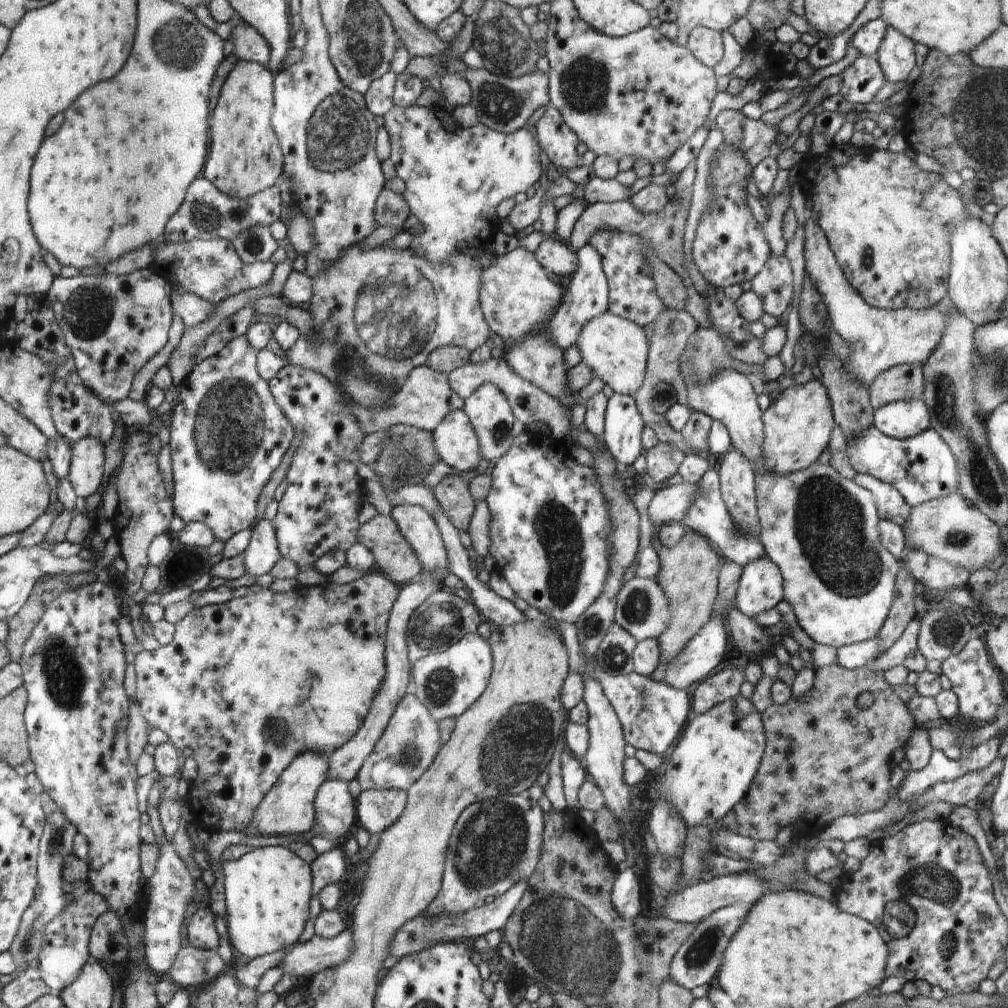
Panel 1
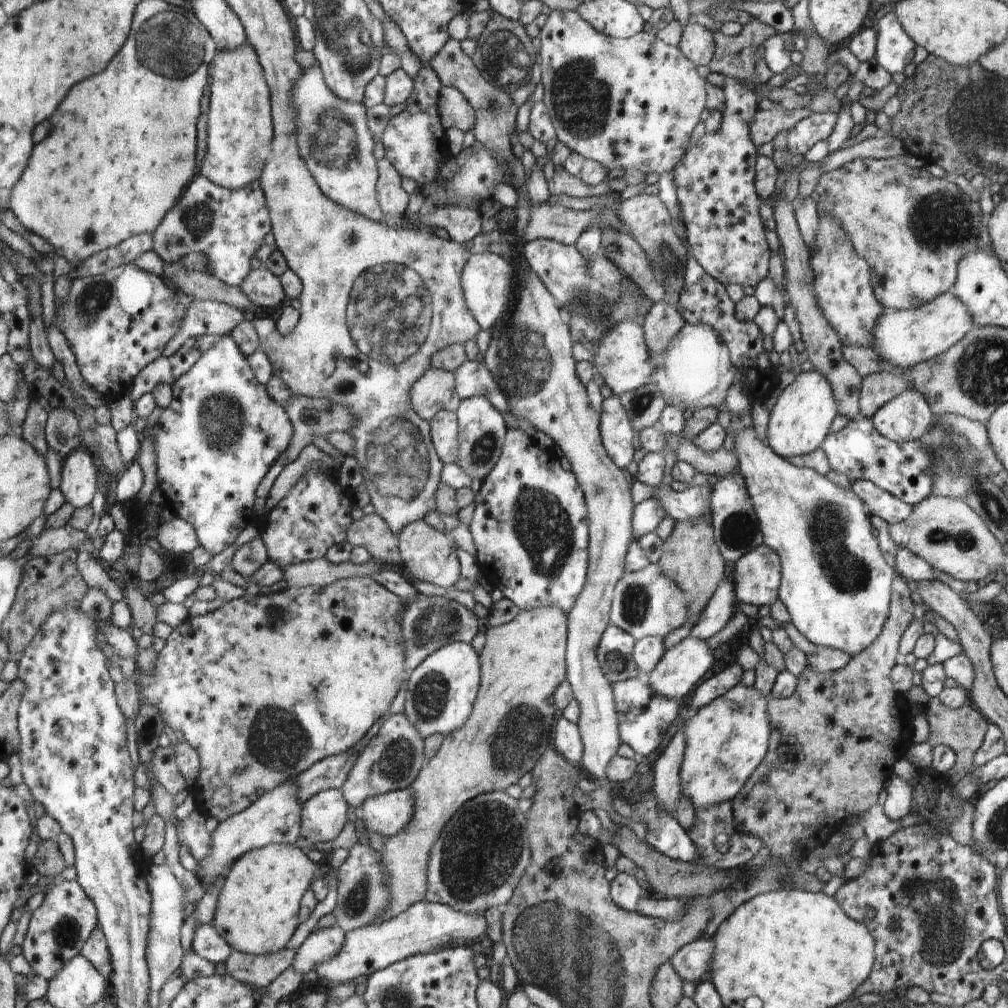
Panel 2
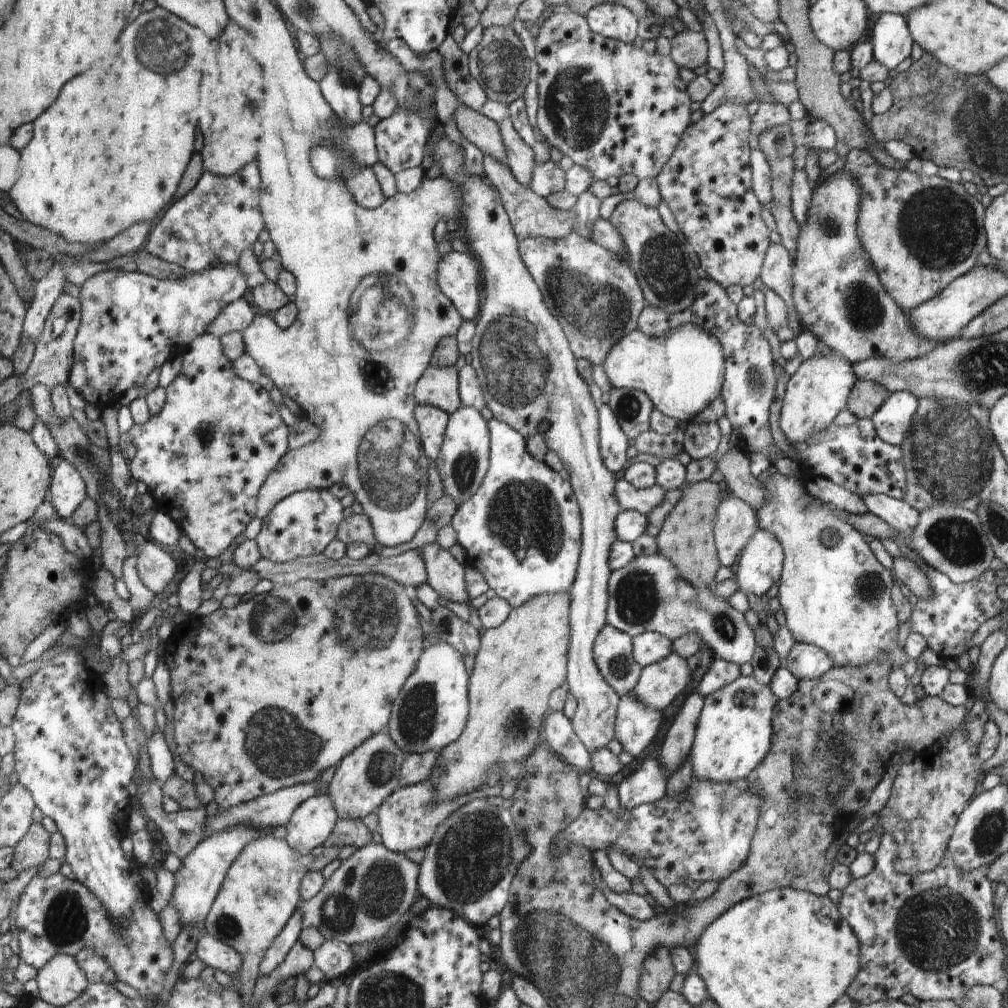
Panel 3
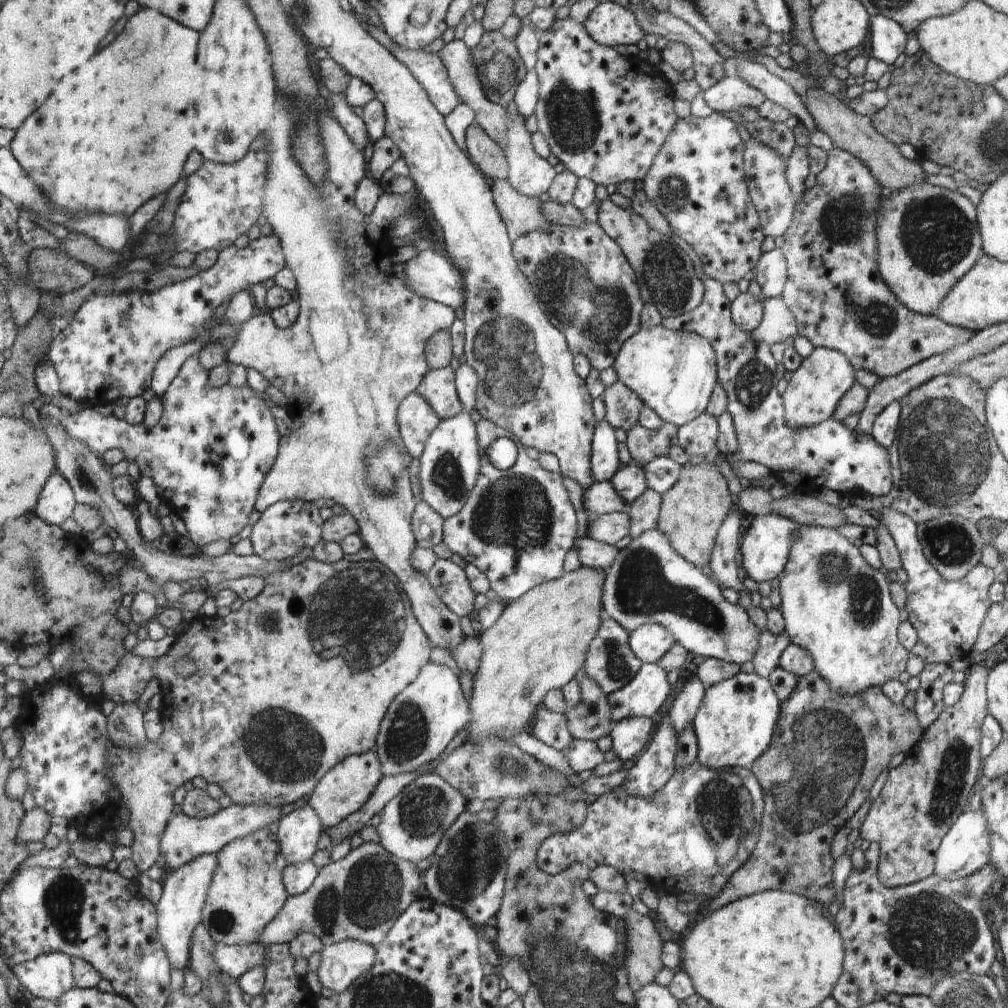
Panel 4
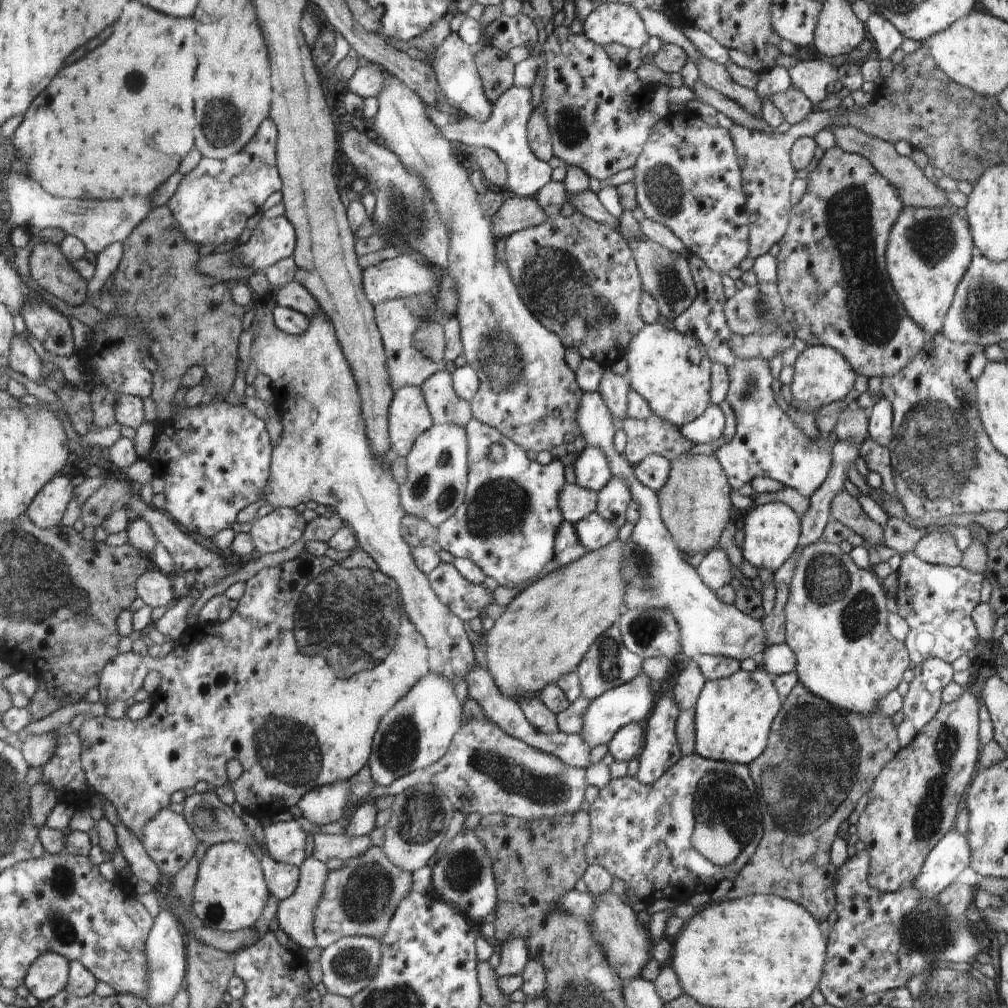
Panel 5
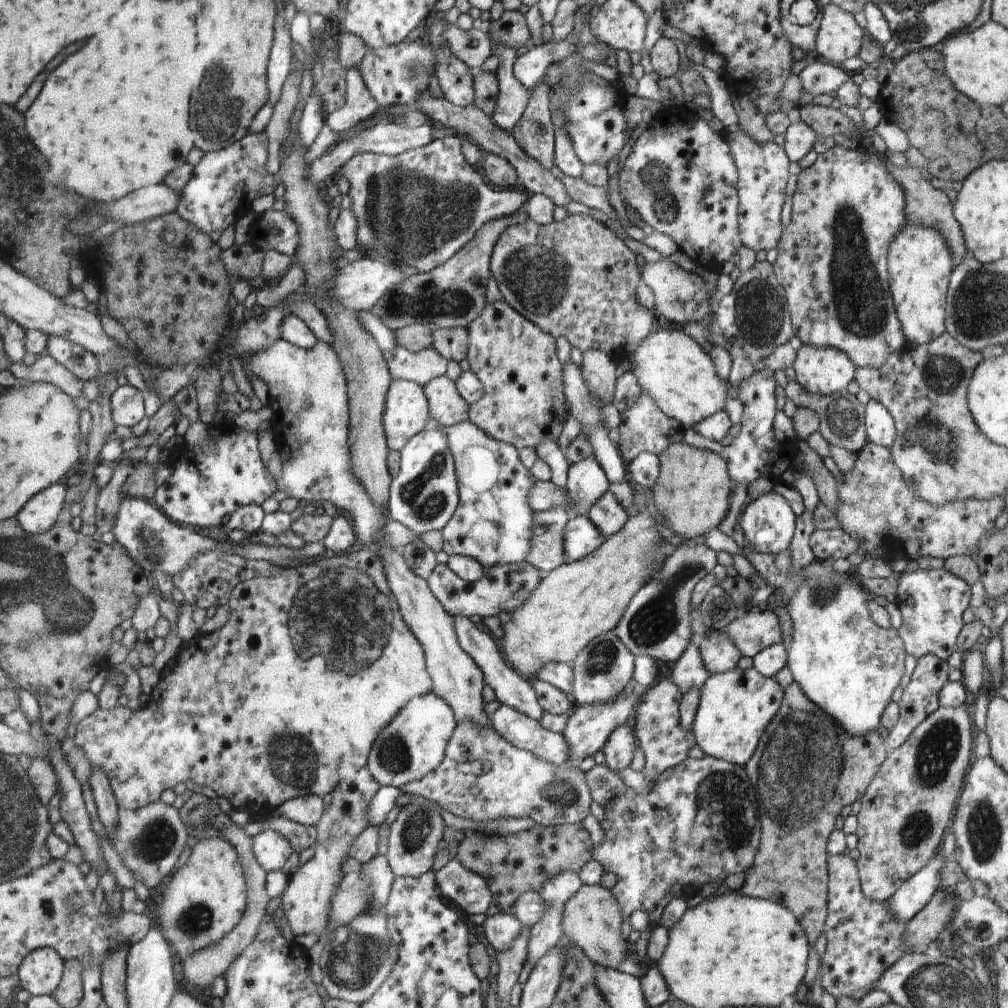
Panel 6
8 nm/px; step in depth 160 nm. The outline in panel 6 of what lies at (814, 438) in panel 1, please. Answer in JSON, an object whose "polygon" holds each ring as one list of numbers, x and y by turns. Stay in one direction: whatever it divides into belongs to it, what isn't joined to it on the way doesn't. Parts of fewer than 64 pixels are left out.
{"polygon":[[802,345,797,350,793,362,794,379,810,394,813,399,825,399,829,394,836,394,846,390,850,381,856,377,856,364,845,352,835,348,818,348]]}

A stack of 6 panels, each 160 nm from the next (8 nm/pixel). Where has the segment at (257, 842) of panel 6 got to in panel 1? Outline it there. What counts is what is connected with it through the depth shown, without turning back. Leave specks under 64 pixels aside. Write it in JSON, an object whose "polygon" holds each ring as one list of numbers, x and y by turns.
{"polygon":[[326,780,321,786,315,806,317,824,313,832,326,840,343,842,346,833,357,823,356,800,344,780]]}

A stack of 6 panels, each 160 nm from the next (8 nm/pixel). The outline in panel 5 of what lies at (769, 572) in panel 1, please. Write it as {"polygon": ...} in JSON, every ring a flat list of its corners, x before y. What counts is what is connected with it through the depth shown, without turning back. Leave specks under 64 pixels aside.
{"polygon":[[770,502,764,506,754,506,746,516,744,524,744,560,755,568,764,568,775,573,798,547,800,518,798,514,782,502]]}

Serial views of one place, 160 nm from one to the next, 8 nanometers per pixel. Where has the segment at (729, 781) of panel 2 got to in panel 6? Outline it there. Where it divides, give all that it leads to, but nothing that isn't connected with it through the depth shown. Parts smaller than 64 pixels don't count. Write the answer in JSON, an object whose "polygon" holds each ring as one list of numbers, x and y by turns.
{"polygon":[[754,667,710,675,701,688,701,697,691,731,705,755,744,767,750,760,764,729,781,708,782,686]]}

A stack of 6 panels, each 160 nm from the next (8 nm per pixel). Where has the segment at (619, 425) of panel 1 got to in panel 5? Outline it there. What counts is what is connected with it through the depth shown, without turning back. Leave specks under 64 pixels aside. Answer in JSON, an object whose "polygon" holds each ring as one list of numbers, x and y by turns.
{"polygon":[[588,446,574,465,578,486,600,492,613,479,609,455,600,446]]}

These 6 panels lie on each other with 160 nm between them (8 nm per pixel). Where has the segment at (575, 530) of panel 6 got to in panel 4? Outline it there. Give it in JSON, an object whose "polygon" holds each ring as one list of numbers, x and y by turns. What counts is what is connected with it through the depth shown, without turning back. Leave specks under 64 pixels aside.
{"polygon":[[626,512,606,513,587,524,587,535,595,541,615,545,629,534,630,517]]}

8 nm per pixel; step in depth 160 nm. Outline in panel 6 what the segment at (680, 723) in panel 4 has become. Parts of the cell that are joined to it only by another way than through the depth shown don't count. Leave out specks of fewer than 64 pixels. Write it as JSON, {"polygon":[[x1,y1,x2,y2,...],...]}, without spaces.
{"polygon":[[692,641,680,660,675,662,670,679,672,682,677,683,683,692,688,692,694,687,701,689,709,676,710,674,702,660,699,647,697,643]]}

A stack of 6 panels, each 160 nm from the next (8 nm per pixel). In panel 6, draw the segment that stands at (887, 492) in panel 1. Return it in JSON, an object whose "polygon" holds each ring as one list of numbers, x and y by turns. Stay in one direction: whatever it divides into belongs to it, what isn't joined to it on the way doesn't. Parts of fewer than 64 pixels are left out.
{"polygon":[[947,568,903,572,897,586,895,604,900,609,903,621,897,633,905,643,913,660,934,654,946,661,955,651,956,637,965,625,963,612,969,607,972,587]]}

